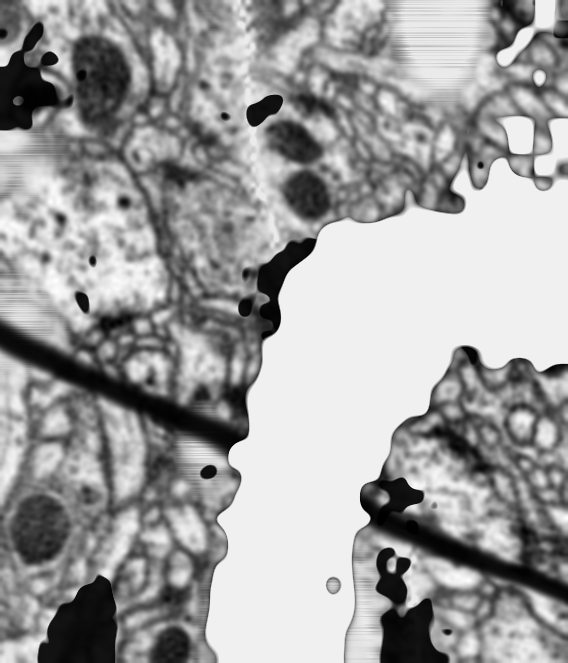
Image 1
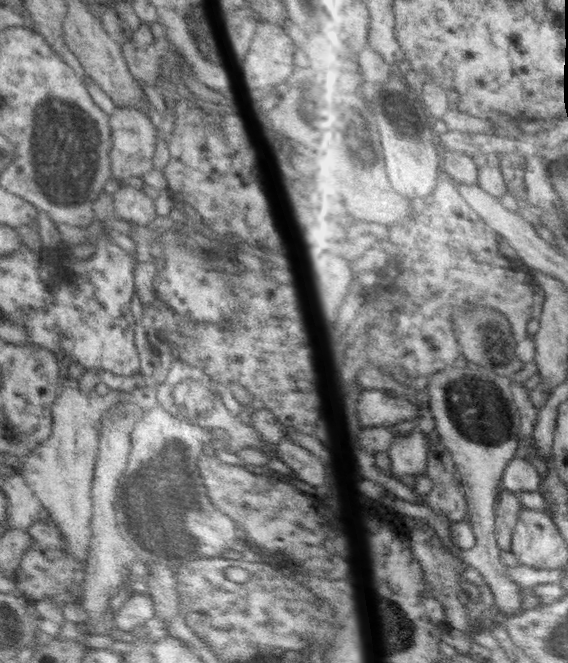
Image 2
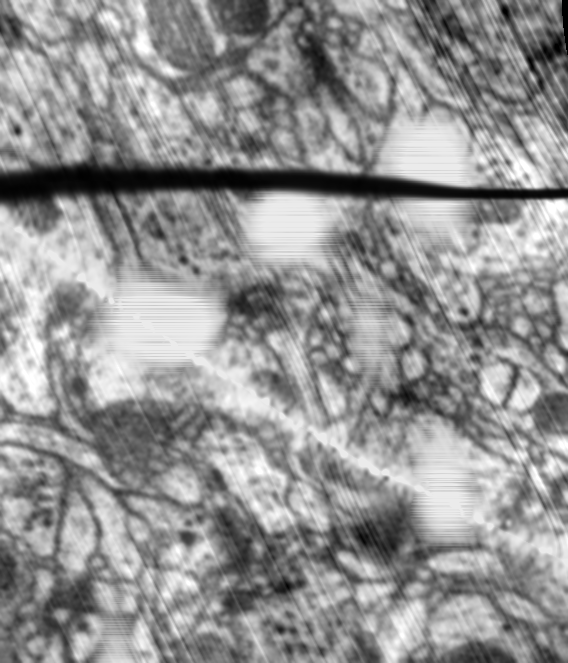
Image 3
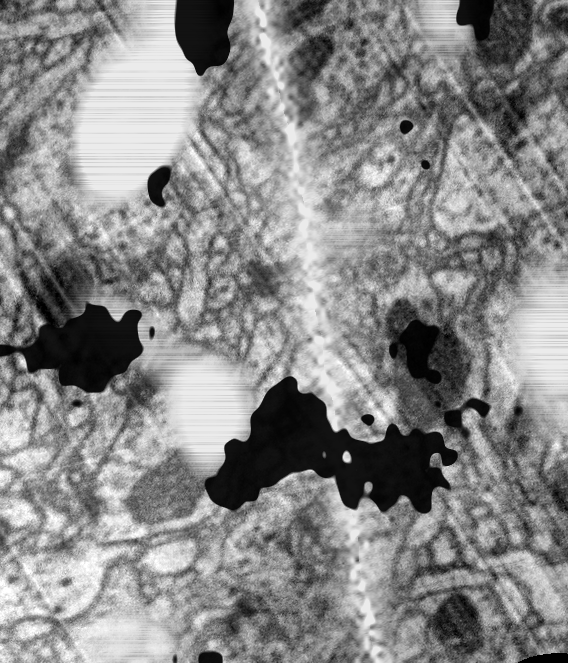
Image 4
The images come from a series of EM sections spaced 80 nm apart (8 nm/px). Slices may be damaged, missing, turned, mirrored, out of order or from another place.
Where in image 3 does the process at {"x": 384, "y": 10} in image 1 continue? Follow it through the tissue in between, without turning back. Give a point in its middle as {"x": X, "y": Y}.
{"x": 273, "y": 59}

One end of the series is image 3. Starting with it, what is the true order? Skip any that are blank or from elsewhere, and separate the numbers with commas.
3, 1, 4, 2

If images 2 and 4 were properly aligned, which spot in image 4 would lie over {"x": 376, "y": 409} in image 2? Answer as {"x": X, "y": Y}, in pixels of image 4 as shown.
{"x": 152, "y": 283}

